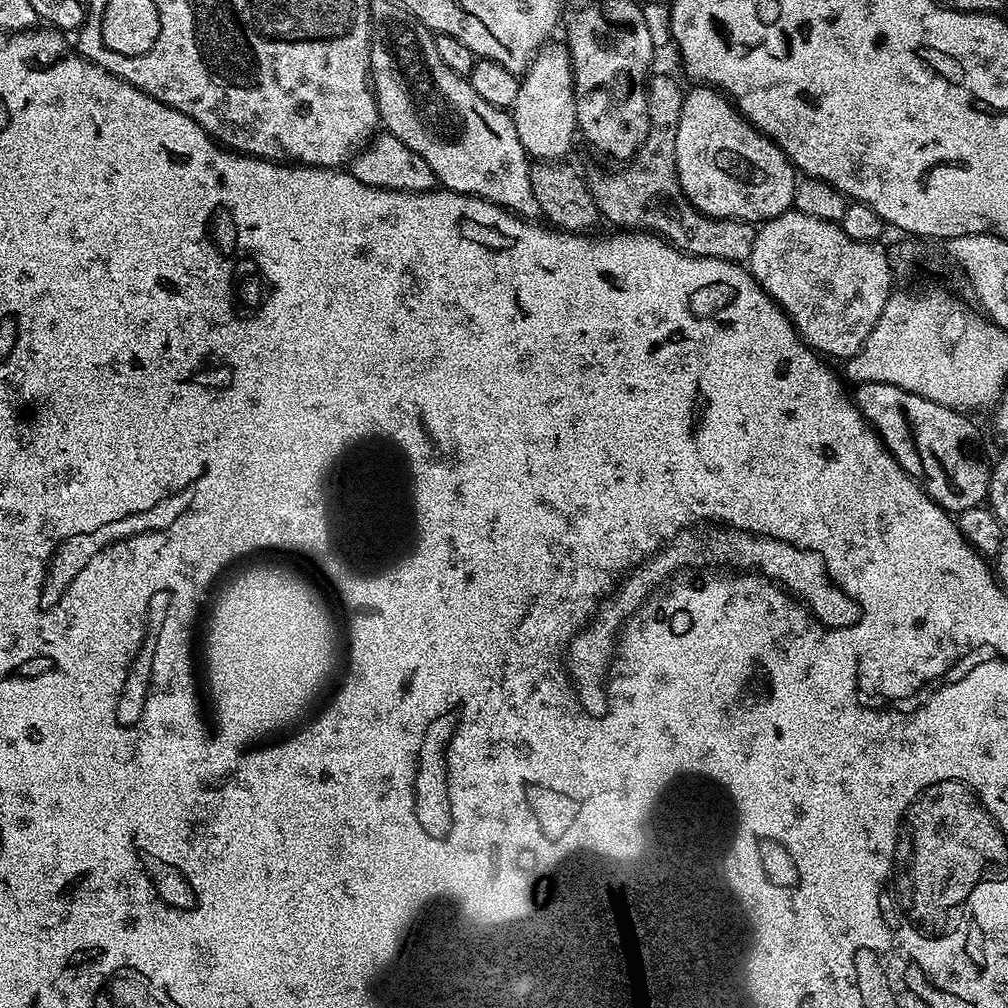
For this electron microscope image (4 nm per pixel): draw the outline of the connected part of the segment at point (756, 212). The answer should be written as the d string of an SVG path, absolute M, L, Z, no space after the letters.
M692 86L684 93L677 138L677 174L689 202L712 220L744 220L756 226L792 208L798 183L797 169L769 136L749 124L723 92L711 86Z

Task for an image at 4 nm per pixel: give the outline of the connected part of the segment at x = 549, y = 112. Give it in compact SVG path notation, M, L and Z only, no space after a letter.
M552 42L547 45L536 57L527 72L520 80L520 89L514 98L510 115L514 126L518 130L518 138L522 142L525 152L536 162L560 162L572 148L572 139L577 139L576 126L576 91L572 77L572 63L568 57L567 47L563 43Z

